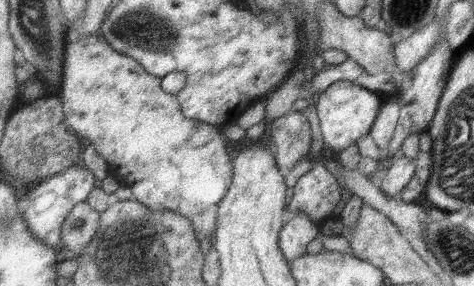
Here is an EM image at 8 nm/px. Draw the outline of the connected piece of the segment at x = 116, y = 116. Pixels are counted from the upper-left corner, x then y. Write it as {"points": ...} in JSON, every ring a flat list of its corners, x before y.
{"points":[[99,32,69,38,65,42,61,64,63,84,59,98,63,100,63,118,69,132,79,136,85,144,91,144,95,154,103,158,107,166,127,166,131,170,139,164,145,166,145,184,137,184,137,190,139,186,143,188,141,194,145,198,141,200,145,202,139,204,149,210,165,208,167,212,187,218,193,224,197,240,209,236,217,224,217,204,227,194,233,176,233,160,227,156,227,142,221,138,219,128,183,118,179,98,163,92,157,76,147,74,137,60,115,52]]}

